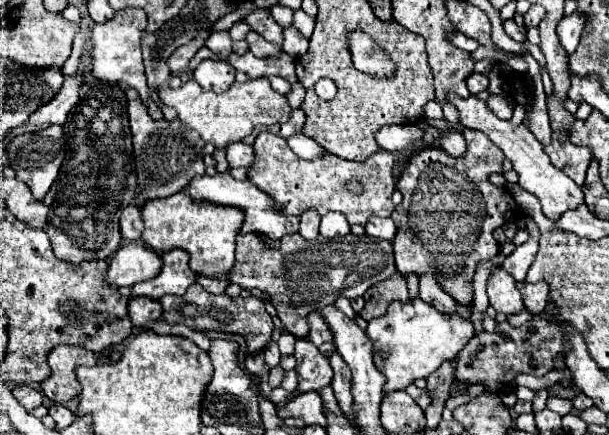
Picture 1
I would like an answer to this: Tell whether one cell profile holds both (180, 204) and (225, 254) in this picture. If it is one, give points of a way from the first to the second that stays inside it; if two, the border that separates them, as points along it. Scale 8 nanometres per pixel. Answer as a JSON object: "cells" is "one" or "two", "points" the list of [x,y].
{"cells":"one","points":[[210,223]]}

